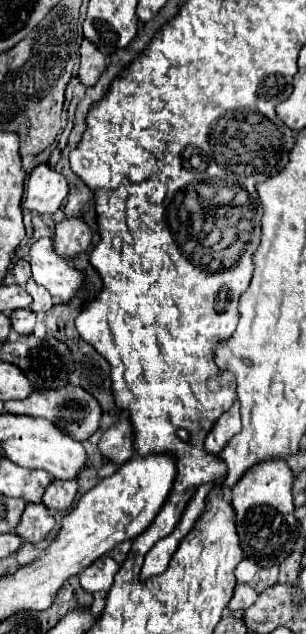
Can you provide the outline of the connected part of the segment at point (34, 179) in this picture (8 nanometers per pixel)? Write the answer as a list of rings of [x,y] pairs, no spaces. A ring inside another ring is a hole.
[[[40,164],[30,172],[24,206],[36,214],[54,214],[68,196],[68,182],[48,164]]]

